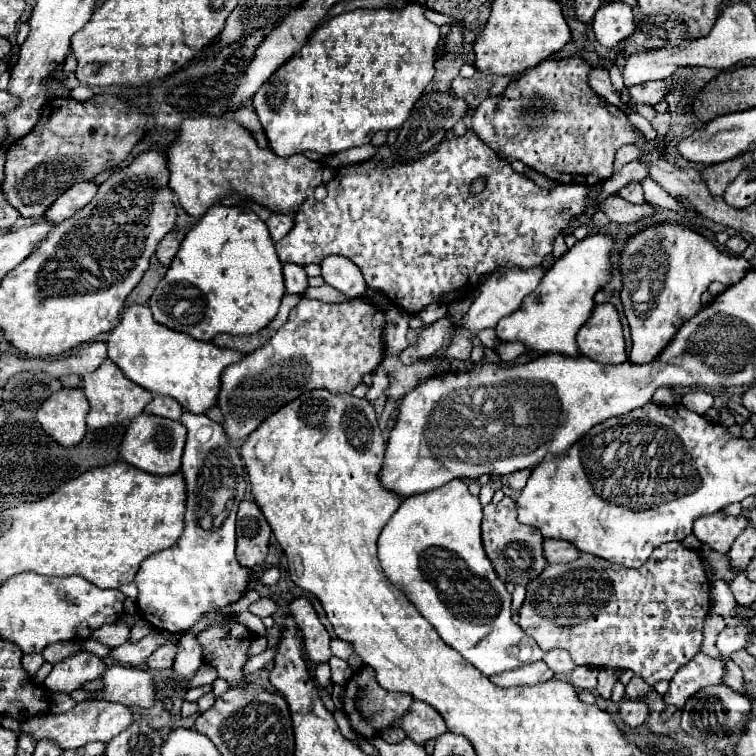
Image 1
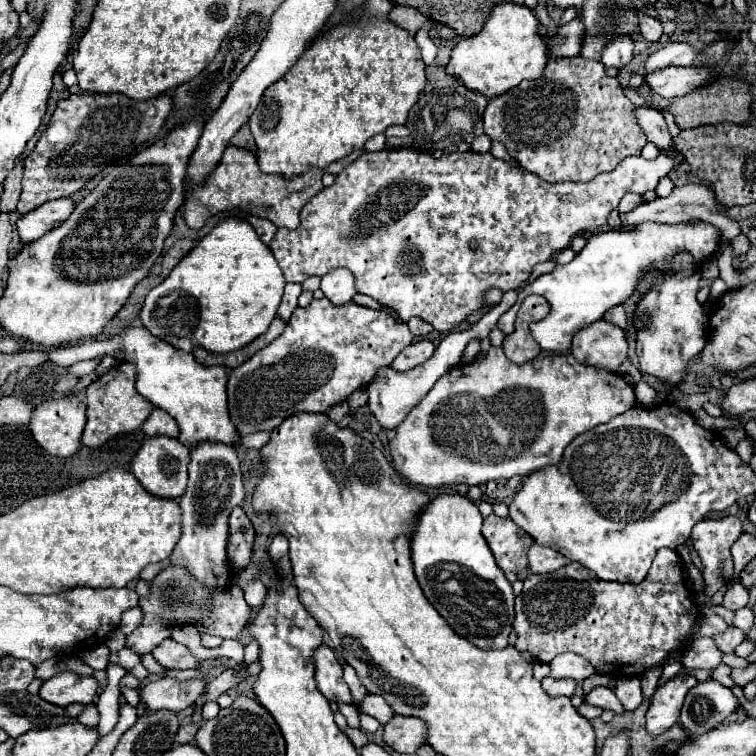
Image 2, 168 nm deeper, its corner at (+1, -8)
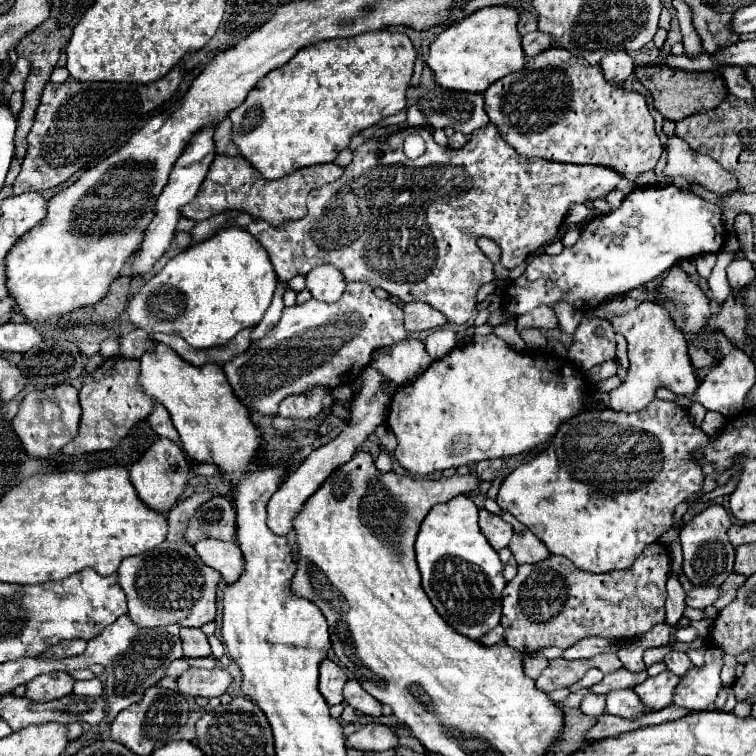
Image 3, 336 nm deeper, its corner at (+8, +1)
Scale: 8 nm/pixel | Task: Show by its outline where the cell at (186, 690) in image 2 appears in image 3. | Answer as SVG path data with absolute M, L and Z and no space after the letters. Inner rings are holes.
M188 669L178 677L182 695L190 697L220 697L228 691L232 675L226 669Z

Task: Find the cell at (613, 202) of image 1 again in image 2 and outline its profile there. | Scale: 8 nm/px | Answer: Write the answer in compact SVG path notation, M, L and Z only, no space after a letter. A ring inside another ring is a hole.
M685 184L675 188L667 198L657 198L653 202L641 204L637 208L633 208L631 212L621 214L621 224L625 228L633 228L639 226L643 222L659 222L659 224L687 224L689 220L703 220L713 224L715 228L721 230L721 234L727 238L728 241L733 240L739 234L739 226L735 226L735 222L731 222L717 206L715 194L707 188L707 186L697 186L697 184Z

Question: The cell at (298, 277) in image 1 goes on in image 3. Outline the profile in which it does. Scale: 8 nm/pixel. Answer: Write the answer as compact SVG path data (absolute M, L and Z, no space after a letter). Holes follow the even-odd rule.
M280 283L278 289L276 289L276 293L274 293L274 299L272 299L268 311L266 311L266 315L262 317L262 321L260 321L260 323L254 327L254 331L252 331L252 341L262 339L262 337L278 323L278 319L280 319L280 315L282 315L282 311L284 311L284 305L282 305L284 289L286 289L286 287Z

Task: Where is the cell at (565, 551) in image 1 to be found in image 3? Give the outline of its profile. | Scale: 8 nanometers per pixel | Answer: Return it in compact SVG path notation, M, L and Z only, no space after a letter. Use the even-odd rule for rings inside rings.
M502 509L500 516L504 521L510 523L514 529L508 547L510 547L510 551L512 551L518 565L520 563L538 563L538 561L542 561L550 555L546 545L530 529L526 529L526 525L516 521L516 518L504 509Z

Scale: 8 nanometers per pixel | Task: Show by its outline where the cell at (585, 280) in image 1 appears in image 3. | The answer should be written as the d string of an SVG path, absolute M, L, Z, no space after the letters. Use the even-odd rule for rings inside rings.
M670 183L666 187L636 187L632 193L626 195L620 209L612 211L610 215L598 215L592 219L576 245L566 247L560 255L536 255L526 271L512 281L506 293L506 311L510 315L524 315L540 305L552 307L556 301L568 301L572 307L594 309L602 301L624 295L658 275L670 269L676 261L694 259L702 253L718 253L726 241L726 227L722 223L722 209L704 201L694 191L682 191L678 185Z

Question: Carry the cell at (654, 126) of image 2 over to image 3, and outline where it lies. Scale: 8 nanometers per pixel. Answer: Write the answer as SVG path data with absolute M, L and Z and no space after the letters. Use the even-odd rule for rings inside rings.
M668 137L668 163L664 173L668 177L696 179L706 189L722 197L740 191L738 181L726 169L722 169L712 157L694 153L680 137Z

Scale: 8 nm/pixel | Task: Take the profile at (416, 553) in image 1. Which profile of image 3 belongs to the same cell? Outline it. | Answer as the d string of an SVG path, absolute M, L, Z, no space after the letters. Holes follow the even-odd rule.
M458 495L430 509L416 537L416 559L426 595L440 617L458 633L478 641L500 623L502 563L478 529L478 507L470 497Z

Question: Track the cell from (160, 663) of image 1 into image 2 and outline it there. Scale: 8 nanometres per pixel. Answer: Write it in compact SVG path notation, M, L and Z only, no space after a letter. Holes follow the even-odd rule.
M167 638L161 642L155 650L151 650L153 658L167 670L187 670L187 668L199 668L199 662L191 656L187 646L175 642L173 638Z

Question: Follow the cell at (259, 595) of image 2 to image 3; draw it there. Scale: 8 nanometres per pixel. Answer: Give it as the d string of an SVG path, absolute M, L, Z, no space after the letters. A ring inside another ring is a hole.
M204 539L198 541L194 547L202 561L216 569L226 583L232 583L234 577L242 573L242 553L234 541L224 543L216 539Z

